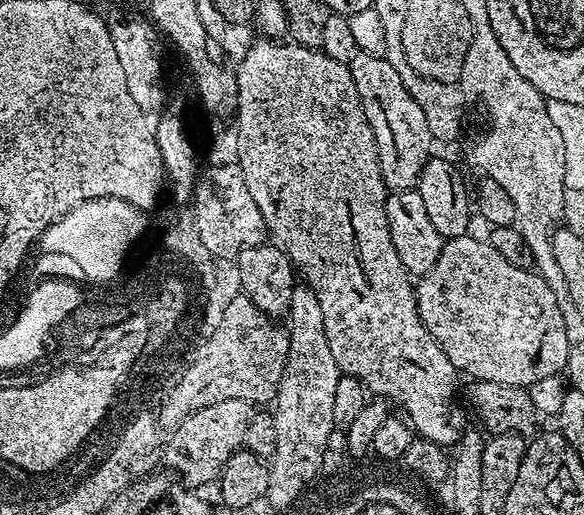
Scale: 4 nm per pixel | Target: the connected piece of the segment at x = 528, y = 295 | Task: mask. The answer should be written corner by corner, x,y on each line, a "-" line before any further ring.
466,233
457,238
447,239
444,246
440,249
440,255
434,264
434,268
415,283
416,307
420,313
422,324
428,329
430,336
434,336
434,340
440,345
442,352
446,352
450,364
454,364
454,368
461,375
469,374
469,379
478,382
492,381
498,385
529,387
533,386
538,380
546,380
546,376
560,374
568,364
566,324
562,320
560,301
550,288
550,284
545,278
541,278
539,273
533,272
532,270
514,268
514,264
506,264
506,260
502,260
502,256
498,256
498,252
494,252
492,245
483,237
472,237
473,235
471,233

